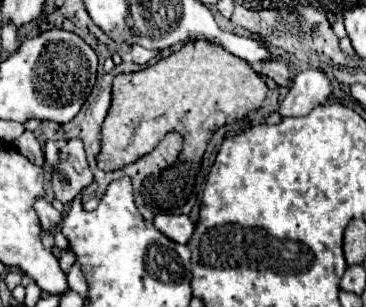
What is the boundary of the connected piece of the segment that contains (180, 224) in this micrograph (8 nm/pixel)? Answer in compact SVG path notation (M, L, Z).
M157 214L153 218L153 226L161 234L179 244L187 244L195 230L195 224L189 220L189 216L175 216L175 214Z

